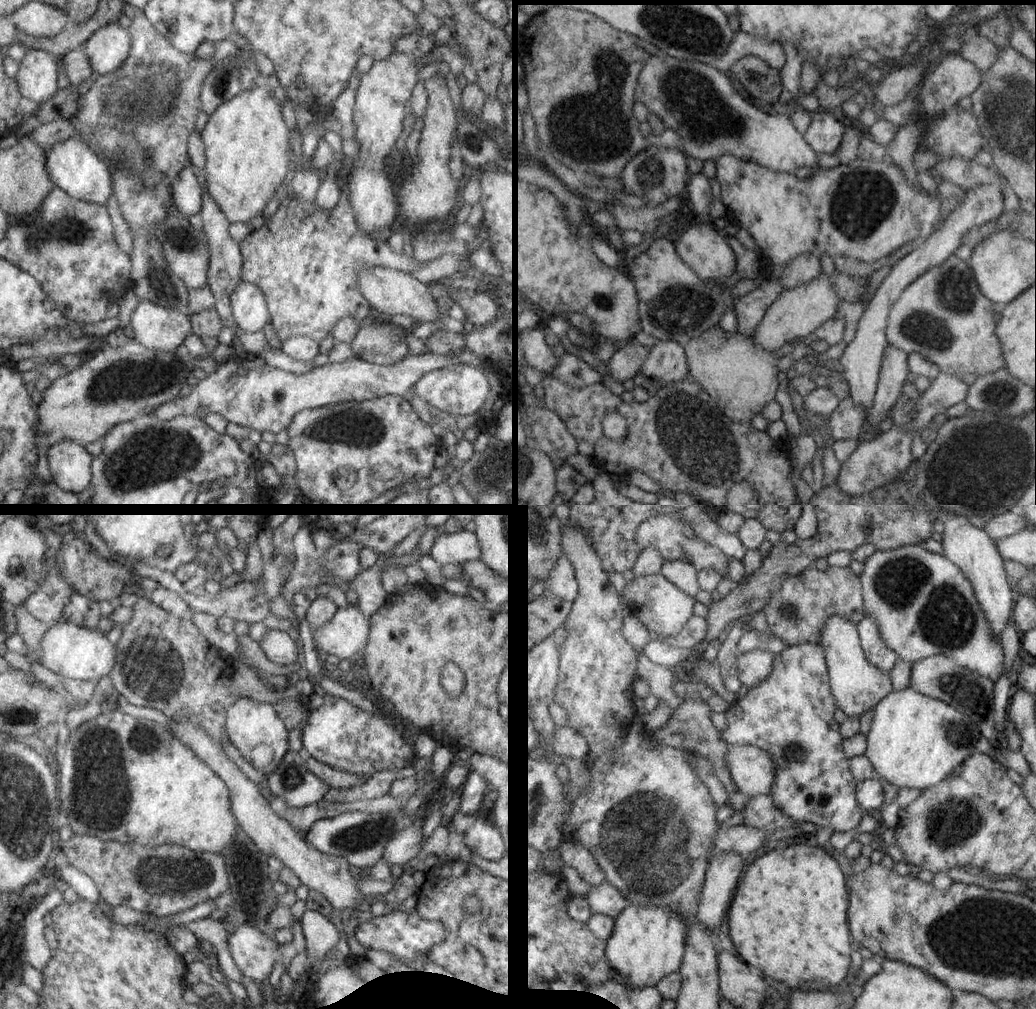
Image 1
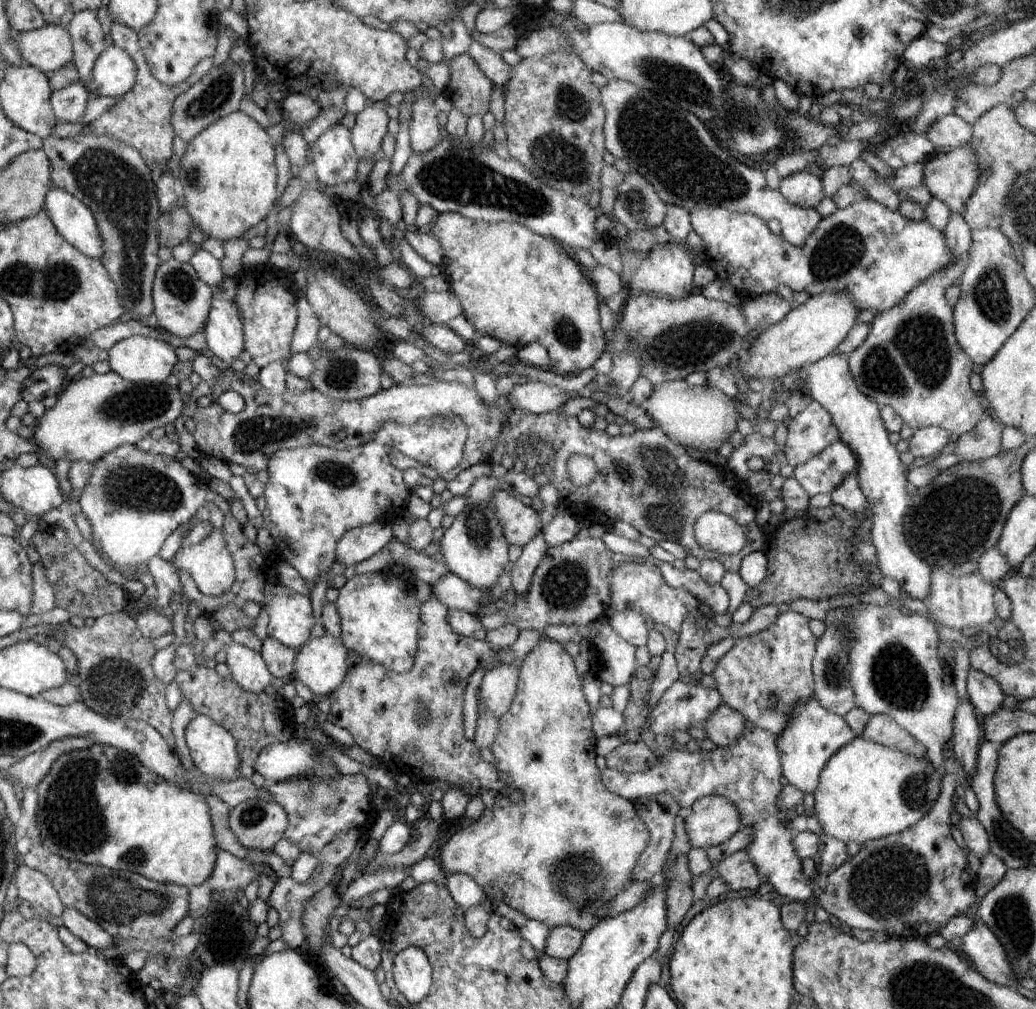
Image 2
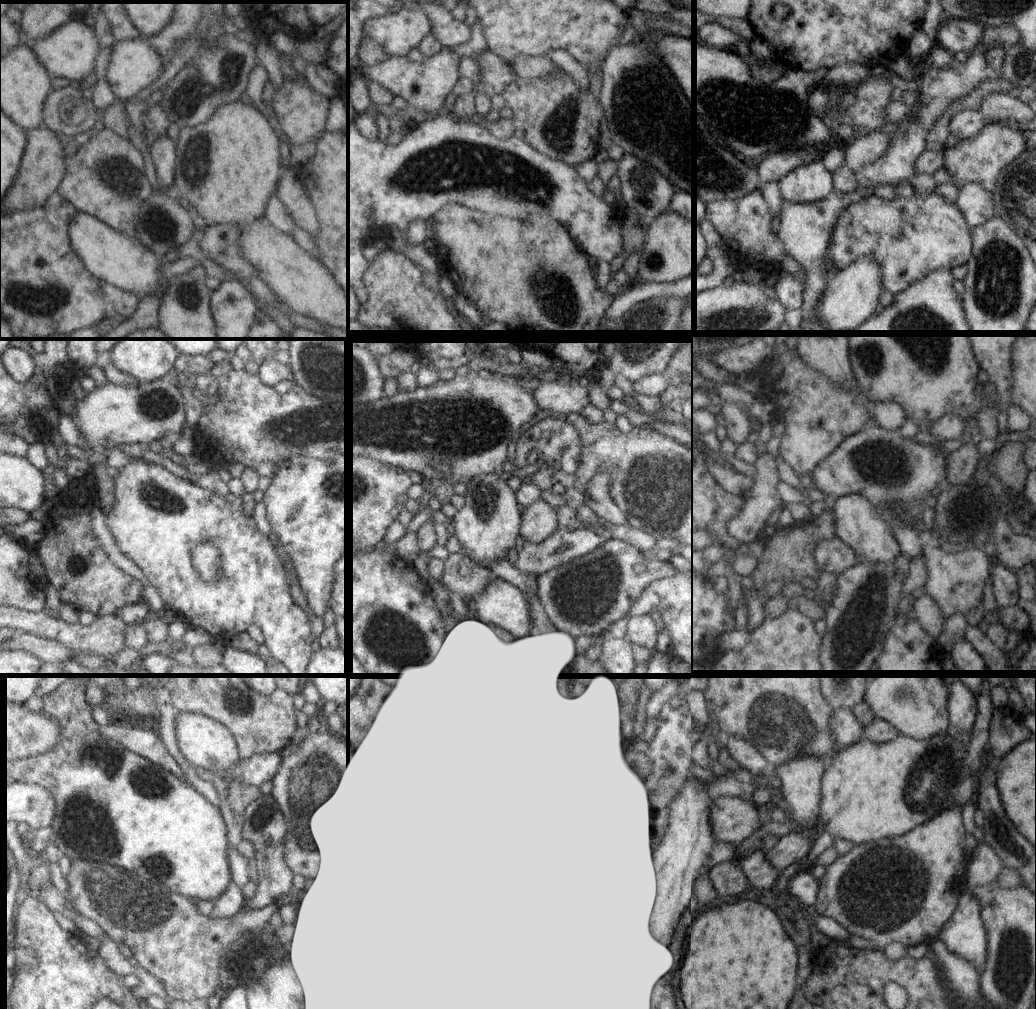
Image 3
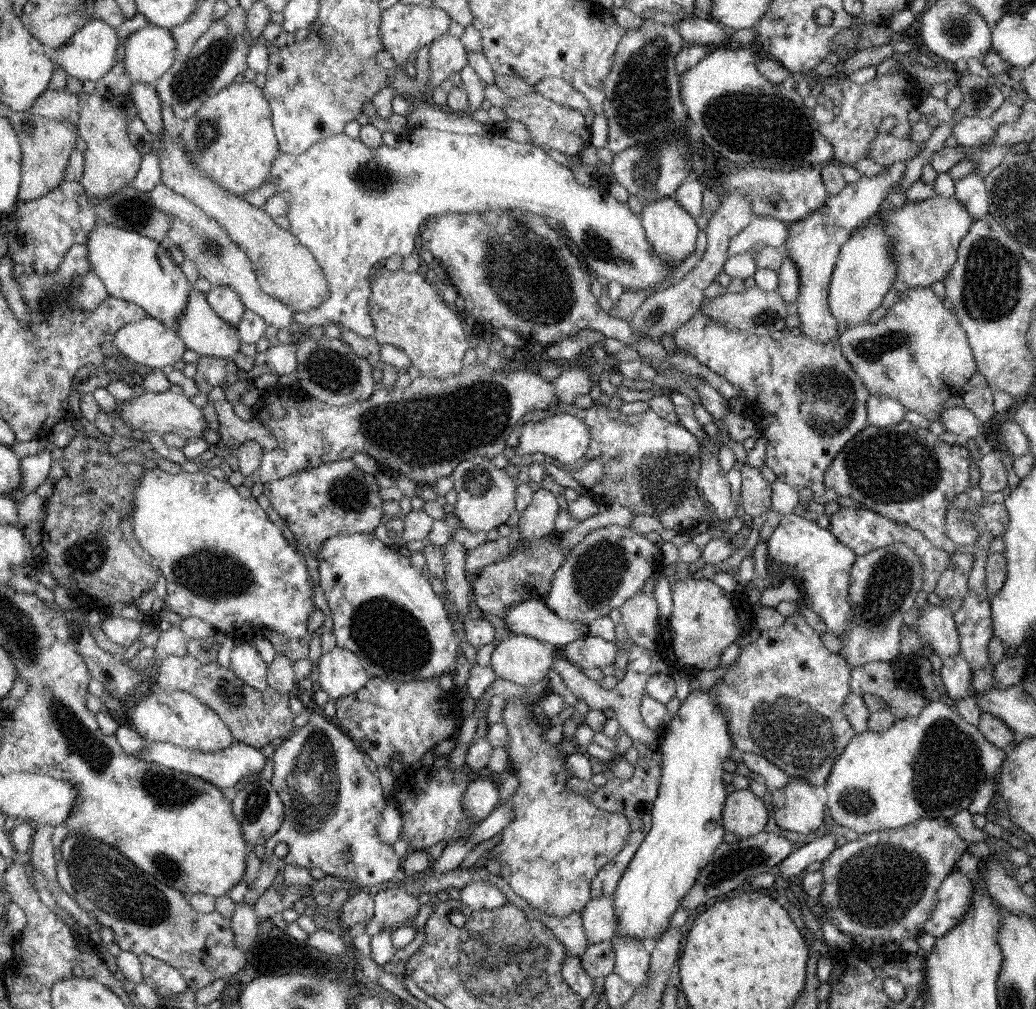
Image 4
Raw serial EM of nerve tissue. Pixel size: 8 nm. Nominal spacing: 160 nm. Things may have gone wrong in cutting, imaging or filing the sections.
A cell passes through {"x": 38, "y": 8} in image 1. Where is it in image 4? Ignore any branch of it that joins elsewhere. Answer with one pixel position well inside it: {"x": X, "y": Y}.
{"x": 90, "y": 53}

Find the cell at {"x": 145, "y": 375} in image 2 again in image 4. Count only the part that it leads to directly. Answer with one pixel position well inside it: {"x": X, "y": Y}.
{"x": 149, "y": 344}

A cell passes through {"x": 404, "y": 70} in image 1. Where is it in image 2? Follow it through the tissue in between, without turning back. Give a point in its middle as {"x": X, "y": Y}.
{"x": 371, "y": 126}

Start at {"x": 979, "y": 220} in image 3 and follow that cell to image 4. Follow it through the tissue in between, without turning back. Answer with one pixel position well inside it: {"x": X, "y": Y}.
{"x": 971, "y": 191}

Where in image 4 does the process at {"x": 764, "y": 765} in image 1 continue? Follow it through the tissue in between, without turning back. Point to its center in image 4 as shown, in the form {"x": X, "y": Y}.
{"x": 745, "y": 816}

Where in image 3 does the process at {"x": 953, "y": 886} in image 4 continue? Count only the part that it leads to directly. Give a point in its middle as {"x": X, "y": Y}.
{"x": 964, "y": 935}

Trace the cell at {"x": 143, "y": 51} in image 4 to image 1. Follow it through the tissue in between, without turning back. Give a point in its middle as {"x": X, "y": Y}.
{"x": 110, "y": 48}

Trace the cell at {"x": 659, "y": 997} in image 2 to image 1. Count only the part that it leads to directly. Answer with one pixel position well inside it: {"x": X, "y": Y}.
{"x": 746, "y": 992}

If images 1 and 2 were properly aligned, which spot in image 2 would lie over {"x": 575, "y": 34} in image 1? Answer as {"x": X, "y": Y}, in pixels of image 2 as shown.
{"x": 554, "y": 76}

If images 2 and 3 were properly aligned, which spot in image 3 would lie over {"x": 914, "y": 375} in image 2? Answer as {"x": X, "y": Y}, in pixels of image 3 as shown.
{"x": 916, "y": 372}

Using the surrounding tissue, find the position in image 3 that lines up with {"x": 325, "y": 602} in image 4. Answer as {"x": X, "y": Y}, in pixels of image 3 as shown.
{"x": 324, "y": 606}

